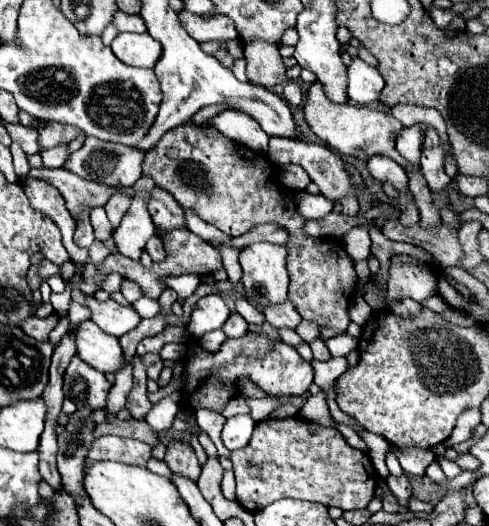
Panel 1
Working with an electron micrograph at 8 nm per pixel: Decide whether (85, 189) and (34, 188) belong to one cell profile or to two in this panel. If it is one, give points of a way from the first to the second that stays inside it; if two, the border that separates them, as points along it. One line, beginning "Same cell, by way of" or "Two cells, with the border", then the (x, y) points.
Two cells, with the border (27, 177), (37, 178), (55, 186), (64, 197), (68, 212), (77, 221)

